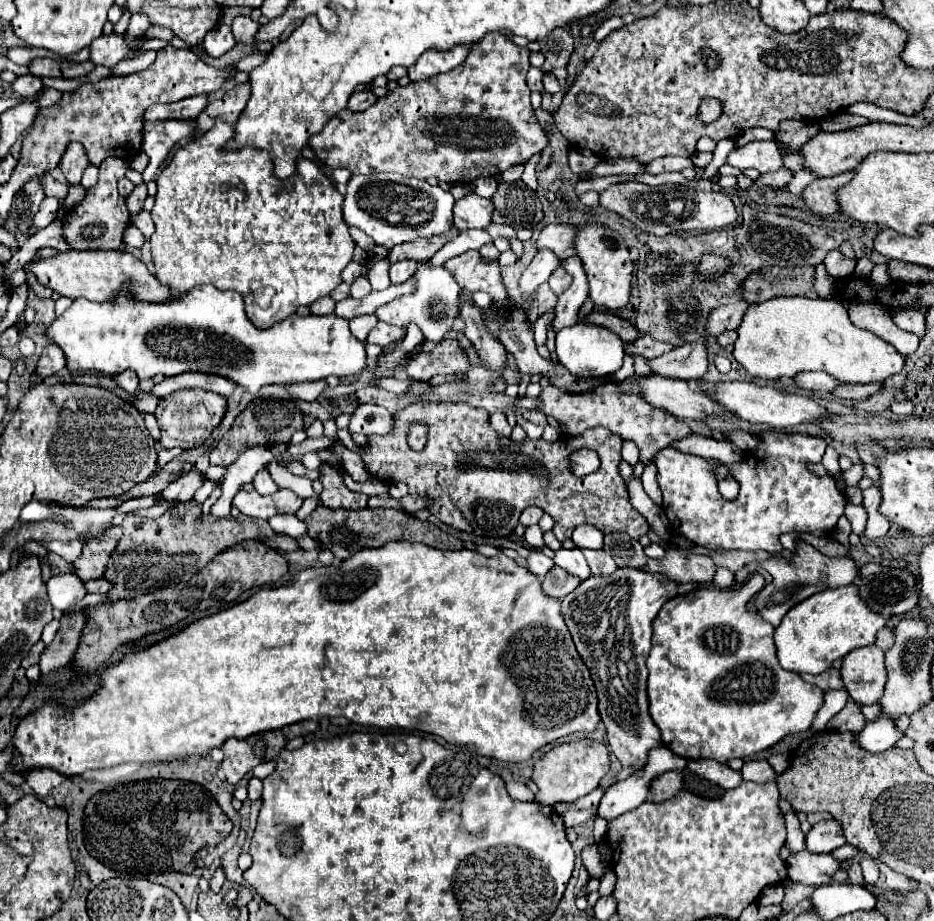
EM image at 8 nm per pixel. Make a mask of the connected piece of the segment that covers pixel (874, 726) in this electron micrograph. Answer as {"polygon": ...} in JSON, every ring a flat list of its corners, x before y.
{"polygon":[[877,718,869,722,859,732,859,744,869,752,885,752,887,748,895,746,897,740,903,736,903,732,897,728,893,718]]}

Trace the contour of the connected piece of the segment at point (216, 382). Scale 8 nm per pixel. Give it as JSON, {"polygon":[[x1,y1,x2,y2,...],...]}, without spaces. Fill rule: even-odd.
{"polygon":[[179,374,179,376,171,376,171,378,165,378,163,382,155,384,149,390,149,394,163,398,163,396,169,396,171,392,183,390,183,388,203,388,203,390,209,390,209,392,215,392,221,396,229,396,235,390,235,384,227,378,219,378,213,374]]}

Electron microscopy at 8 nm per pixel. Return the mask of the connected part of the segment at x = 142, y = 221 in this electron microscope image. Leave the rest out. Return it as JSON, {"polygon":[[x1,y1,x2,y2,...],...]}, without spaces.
{"polygon":[[141,212,139,216,133,216,133,226,135,228,139,228,141,232,143,232,143,236,149,240,151,238,151,234,153,234,153,230,155,230,155,226,153,226,153,220,151,220,151,214,149,212]]}

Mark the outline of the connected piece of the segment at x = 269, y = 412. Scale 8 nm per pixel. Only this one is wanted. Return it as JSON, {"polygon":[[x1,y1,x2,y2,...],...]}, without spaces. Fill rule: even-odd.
{"polygon":[[255,398,249,402,249,406,235,418,231,430,219,440,219,444,211,450,211,466,229,466,233,464,241,452,253,446,271,446,277,442,289,442,295,430,303,428,303,414,293,402,279,400,279,398]]}

